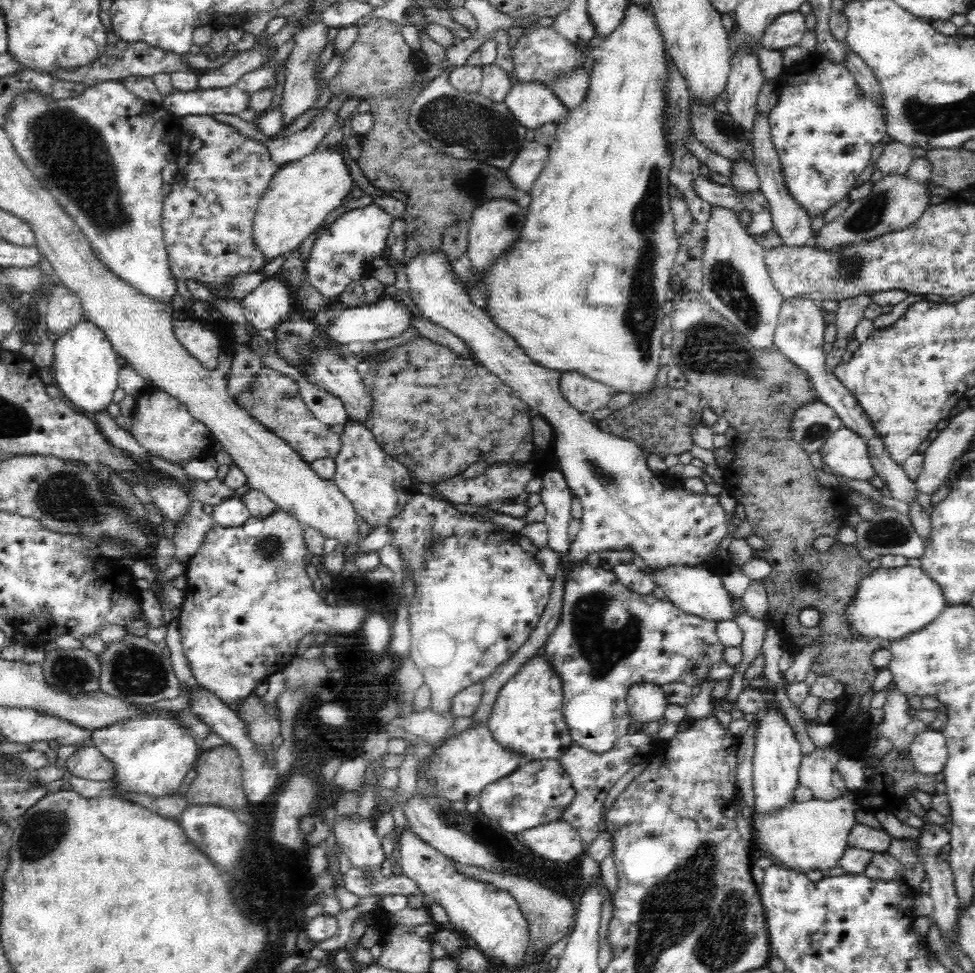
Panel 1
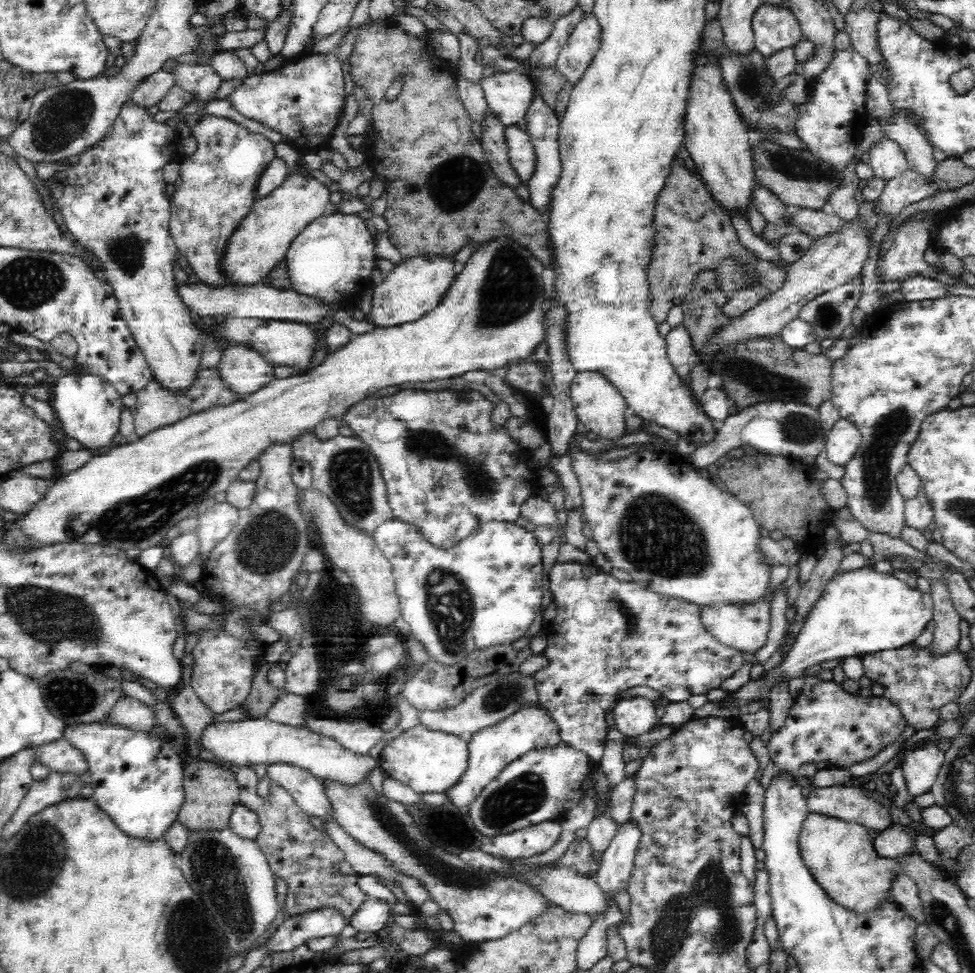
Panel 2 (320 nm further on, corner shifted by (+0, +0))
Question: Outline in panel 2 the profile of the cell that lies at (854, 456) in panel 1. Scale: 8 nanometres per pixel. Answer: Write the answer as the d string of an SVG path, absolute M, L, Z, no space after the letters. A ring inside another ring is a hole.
M840 418L829 432L828 444L825 451L828 452L828 460L838 466L845 467L861 444L861 433L851 421Z

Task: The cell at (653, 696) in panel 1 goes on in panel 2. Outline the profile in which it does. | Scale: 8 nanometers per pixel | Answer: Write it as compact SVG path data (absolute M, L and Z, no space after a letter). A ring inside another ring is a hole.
M642 696L618 701L616 708L612 708L612 716L623 736L643 735L656 724L654 703Z

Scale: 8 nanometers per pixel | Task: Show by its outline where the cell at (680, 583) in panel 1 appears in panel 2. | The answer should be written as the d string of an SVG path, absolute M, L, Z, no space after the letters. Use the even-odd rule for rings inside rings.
M784 564L774 565L771 568L771 579L765 596L759 601L749 602L743 605L704 605L701 607L701 621L706 630L720 643L736 650L755 654L767 641L767 634L771 623L771 602L773 599L774 588L788 578L789 566Z

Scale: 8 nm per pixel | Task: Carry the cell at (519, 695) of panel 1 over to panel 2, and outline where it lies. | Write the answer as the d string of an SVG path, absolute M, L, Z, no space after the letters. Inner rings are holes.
M525 705L523 709L518 709L504 720L474 732L467 741L468 766L455 786L444 792L447 801L458 810L467 809L507 764L528 751L536 748L555 747L560 741L559 728L555 721L545 709L541 709L538 705Z

